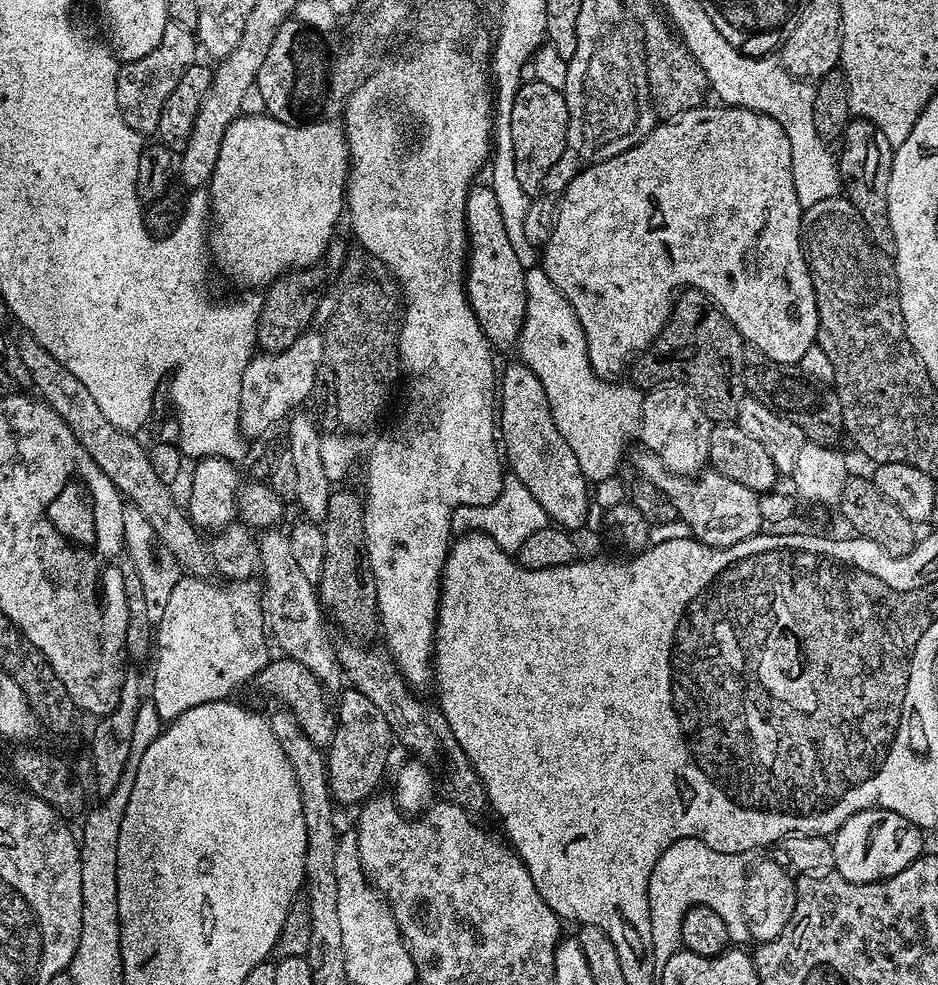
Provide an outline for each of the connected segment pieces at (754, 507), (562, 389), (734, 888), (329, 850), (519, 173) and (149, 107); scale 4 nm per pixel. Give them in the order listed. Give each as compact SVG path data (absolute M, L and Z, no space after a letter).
M641 451L641 456L636 460L636 468L641 473L643 479L649 480L666 498L670 498L672 505L676 507L676 515L689 527L691 535L700 543L711 548L729 548L738 542L748 540L757 535L762 527L762 507L760 508L761 497L755 492L751 492L742 482L734 482L734 478L726 478L721 472L715 470L705 470L693 477L674 476L667 468L662 466L662 462L653 452Z
M543 267L524 273L524 324L520 327L519 359L542 382L557 430L570 446L584 479L594 484L594 504L607 510L625 503L626 484L612 476L620 455L640 426L641 389L595 376L588 361L588 344L572 308L553 287Z
M673 840L672 845L660 855L654 870L648 879L648 914L650 918L650 934L652 935L652 951L657 961L663 962L675 954L681 947L681 920L688 908L695 904L710 906L723 920L729 922L744 919L744 880L750 867L750 856L746 852L719 852L701 840Z
M279 710L267 717L274 738L278 738L278 746L282 746L282 754L286 754L286 762L290 762L290 770L294 770L294 778L298 786L298 794L302 798L302 818L306 822L306 858L304 859L304 878L308 910L312 913L312 931L324 940L339 941L340 931L336 921L336 883L334 882L334 854L338 831L332 821L334 801L328 790L328 772L326 758L315 740L292 717L291 712Z
M535 78L530 82L521 83L511 97L512 105L508 108L508 144L512 147L512 176L511 179L528 195L535 197L544 187L546 174L550 174L550 166L562 158L566 148L566 130L568 124L566 102L561 89L554 86L546 86L546 82Z
M169 22L165 26L161 42L154 50L137 60L127 61L116 74L116 97L118 110L130 126L130 130L139 132L141 137L151 137L158 126L158 118L162 118L162 106L166 106L166 98L170 98L170 90L178 86L178 78L194 62L194 36L185 25Z

